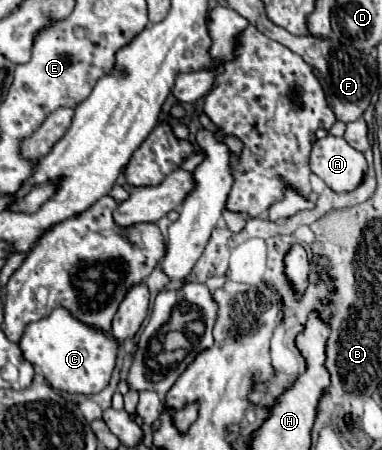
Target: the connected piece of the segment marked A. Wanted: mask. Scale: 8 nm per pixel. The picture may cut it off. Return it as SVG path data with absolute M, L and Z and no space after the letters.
M326 135L312 143L310 169L336 193L354 191L362 183L364 167L364 155L342 137Z

